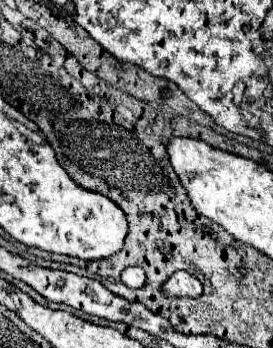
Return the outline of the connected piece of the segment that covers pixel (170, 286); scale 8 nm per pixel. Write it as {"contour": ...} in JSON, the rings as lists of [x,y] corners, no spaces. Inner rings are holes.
{"contour":[[[176,271],[166,283],[164,283],[164,291],[166,291],[166,295],[170,295],[170,297],[180,297],[180,295],[186,295],[186,297],[198,297],[198,295],[202,295],[202,283],[194,277],[194,275],[190,275],[190,273],[186,273],[186,271]]]}

